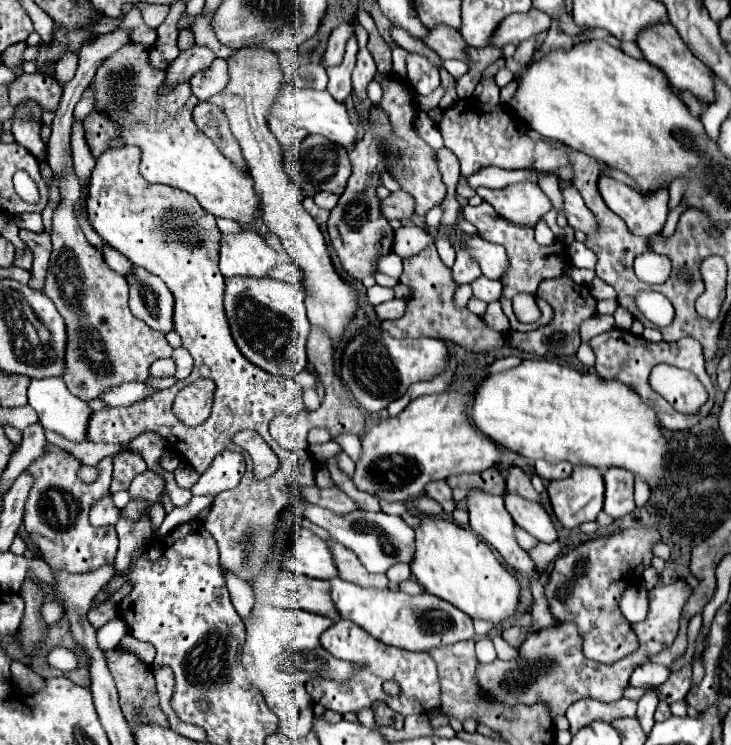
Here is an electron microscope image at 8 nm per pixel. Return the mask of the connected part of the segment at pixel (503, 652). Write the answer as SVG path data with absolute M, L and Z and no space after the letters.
M498 632L496 634L492 634L490 636L490 640L494 642L494 648L496 648L496 652L498 652L498 658L500 660L508 660L508 658L516 658L516 648L514 646L510 646Z

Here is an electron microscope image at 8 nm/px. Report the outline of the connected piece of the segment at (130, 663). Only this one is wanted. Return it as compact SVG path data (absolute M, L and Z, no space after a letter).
M112 650L105 652L107 666L114 678L119 695L119 704L124 710L124 716L130 726L136 726L136 722L156 722L160 726L168 726L168 718L160 708L158 694L156 694L156 682L150 666L140 662L139 658L132 654L124 654L122 650Z

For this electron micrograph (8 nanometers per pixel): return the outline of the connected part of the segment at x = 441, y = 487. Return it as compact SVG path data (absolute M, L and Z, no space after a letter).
M446 480L430 482L430 484L428 484L428 490L426 490L426 496L434 498L436 502L440 502L446 514L452 514L452 510L456 508L456 502L454 502L454 498L452 498L452 490L450 490L450 486L448 486Z

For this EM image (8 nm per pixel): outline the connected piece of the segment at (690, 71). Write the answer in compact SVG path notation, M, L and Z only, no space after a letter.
M670 22L654 24L654 26L648 26L646 30L640 30L636 44L642 50L644 58L666 74L672 88L692 90L692 94L700 94L700 98L704 98L704 102L708 102L708 104L714 102L714 86L712 86L712 78L710 78L710 68L706 68L706 64L702 64L688 50L688 46L684 46L684 40L680 38L680 34L676 32L676 28Z

